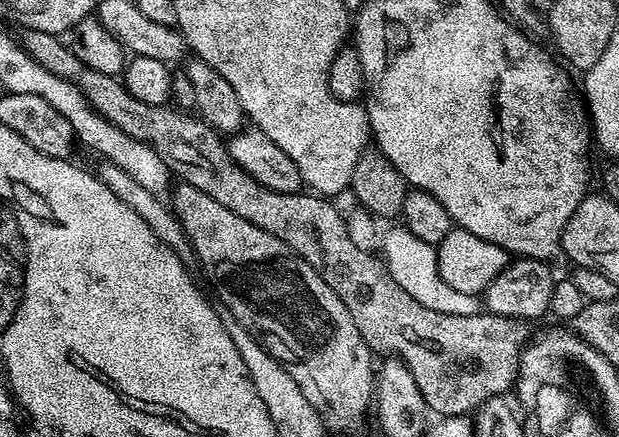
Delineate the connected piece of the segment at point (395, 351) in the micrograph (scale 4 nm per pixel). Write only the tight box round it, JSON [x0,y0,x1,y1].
[20,29,531,418]

